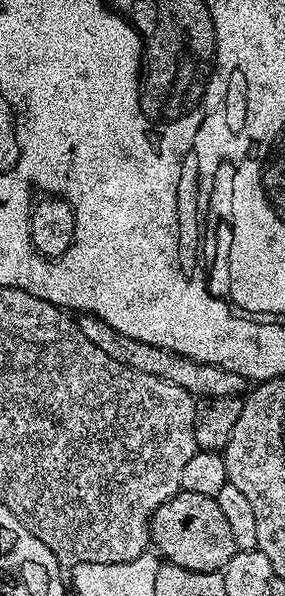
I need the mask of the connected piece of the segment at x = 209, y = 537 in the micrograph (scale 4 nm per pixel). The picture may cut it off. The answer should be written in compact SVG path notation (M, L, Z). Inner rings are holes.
M182 490L152 515L150 543L153 548L157 547L155 550L167 562L182 565L182 569L191 571L223 572L230 557L237 553L234 536L230 533L230 524L215 499L202 497L202 493Z

